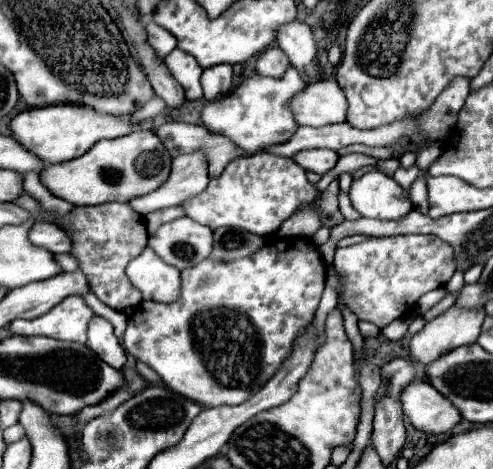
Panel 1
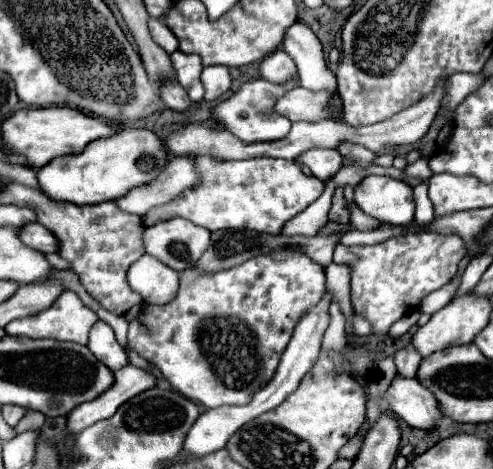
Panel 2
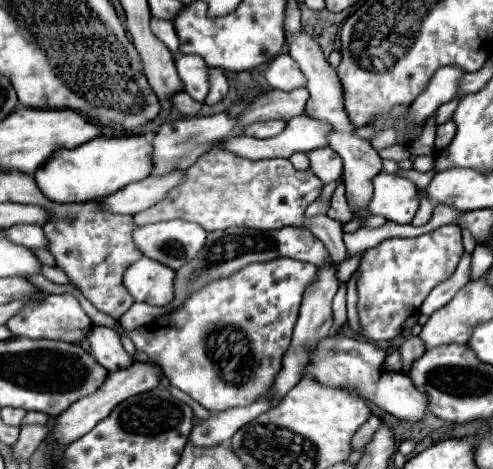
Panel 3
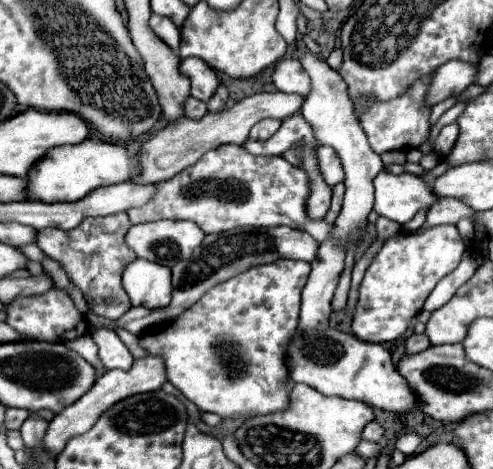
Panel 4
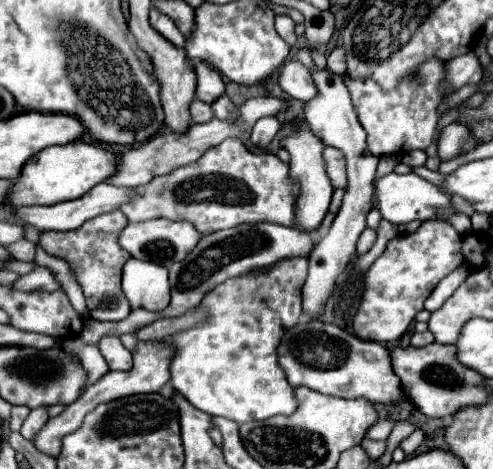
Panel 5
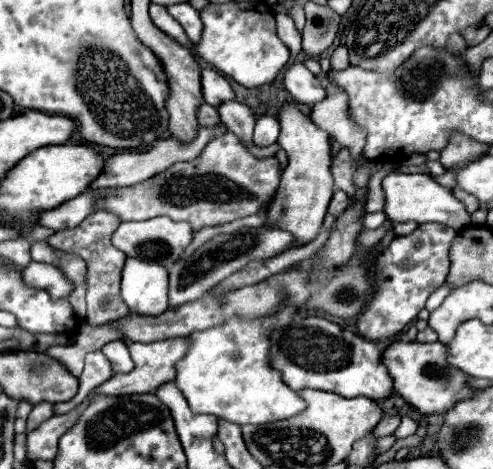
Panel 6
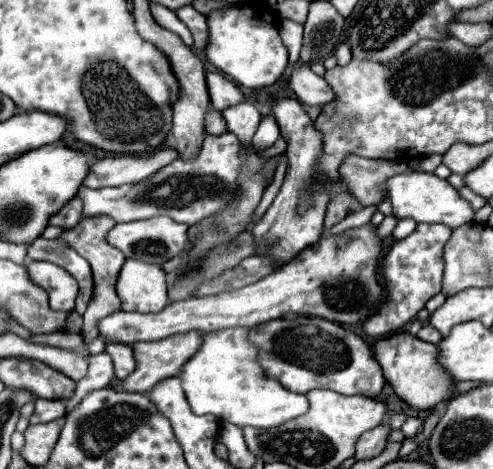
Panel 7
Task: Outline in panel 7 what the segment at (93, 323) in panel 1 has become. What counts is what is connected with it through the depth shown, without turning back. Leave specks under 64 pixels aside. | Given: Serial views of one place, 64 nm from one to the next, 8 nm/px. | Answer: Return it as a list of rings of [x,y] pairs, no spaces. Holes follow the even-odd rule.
[[[108,344],[106,346],[106,352],[110,354],[110,358],[114,362],[114,374],[120,380],[126,378],[136,368],[132,346],[126,346],[126,344]]]

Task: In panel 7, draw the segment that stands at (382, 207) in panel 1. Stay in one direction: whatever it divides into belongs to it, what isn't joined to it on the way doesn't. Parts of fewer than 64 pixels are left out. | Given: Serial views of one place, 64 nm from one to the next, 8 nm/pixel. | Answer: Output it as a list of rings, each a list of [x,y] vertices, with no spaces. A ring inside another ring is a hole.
[[[404,172],[396,174],[386,182],[386,194],[392,204],[392,214],[402,220],[402,218],[412,218],[416,222],[438,222],[446,224],[450,228],[458,228],[458,224],[468,224],[474,218],[472,206],[460,198],[456,188],[452,188],[446,180],[440,180],[434,174],[426,172]]]

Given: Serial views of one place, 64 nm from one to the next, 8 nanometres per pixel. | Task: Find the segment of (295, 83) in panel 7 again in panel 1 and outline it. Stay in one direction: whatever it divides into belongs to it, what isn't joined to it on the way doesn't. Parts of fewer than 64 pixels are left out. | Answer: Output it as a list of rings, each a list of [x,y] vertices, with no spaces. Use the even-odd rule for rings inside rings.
[[[270,46],[264,52],[260,52],[260,56],[256,60],[256,72],[262,76],[278,78],[286,72],[288,64],[290,64],[288,56],[284,56],[284,52],[280,52],[278,46]]]

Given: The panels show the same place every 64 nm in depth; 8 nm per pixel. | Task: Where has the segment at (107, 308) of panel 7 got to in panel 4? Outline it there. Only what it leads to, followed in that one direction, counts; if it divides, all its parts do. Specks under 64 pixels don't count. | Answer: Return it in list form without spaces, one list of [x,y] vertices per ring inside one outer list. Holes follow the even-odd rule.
[[[124,212],[112,216],[84,218],[80,226],[72,230],[44,228],[38,234],[38,246],[56,262],[62,264],[70,282],[84,294],[88,306],[98,314],[118,320],[128,308],[130,298],[122,288],[122,270],[136,258],[136,254],[124,244],[124,236],[130,228],[130,220]]]

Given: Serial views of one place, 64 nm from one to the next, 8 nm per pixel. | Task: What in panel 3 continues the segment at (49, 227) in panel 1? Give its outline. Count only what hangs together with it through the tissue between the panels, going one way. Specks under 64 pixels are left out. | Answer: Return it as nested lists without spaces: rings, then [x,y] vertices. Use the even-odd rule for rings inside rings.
[[[18,224],[18,226],[12,226],[8,230],[4,230],[6,236],[16,242],[16,244],[22,244],[30,250],[46,250],[48,248],[48,240],[44,236],[44,230],[42,226],[30,226],[30,224]]]

